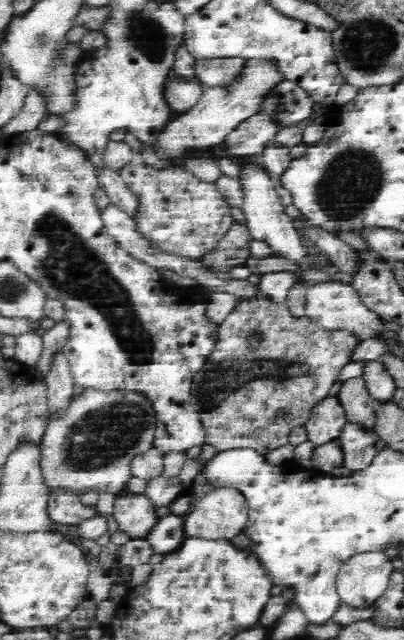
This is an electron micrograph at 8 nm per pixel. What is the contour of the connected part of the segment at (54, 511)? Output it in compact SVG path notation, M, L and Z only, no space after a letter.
M54 491L49 498L47 511L54 522L72 528L97 515L96 507L82 504L78 495L72 495L67 491Z

